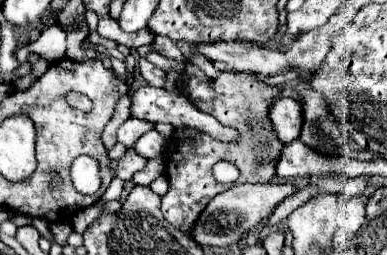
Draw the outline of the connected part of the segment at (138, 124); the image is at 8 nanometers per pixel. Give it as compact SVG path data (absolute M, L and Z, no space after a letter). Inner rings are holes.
M128 118L126 124L122 124L118 128L118 140L124 142L124 146L132 146L142 134L150 132L154 128L154 124L146 122L146 120L138 120L138 118Z

